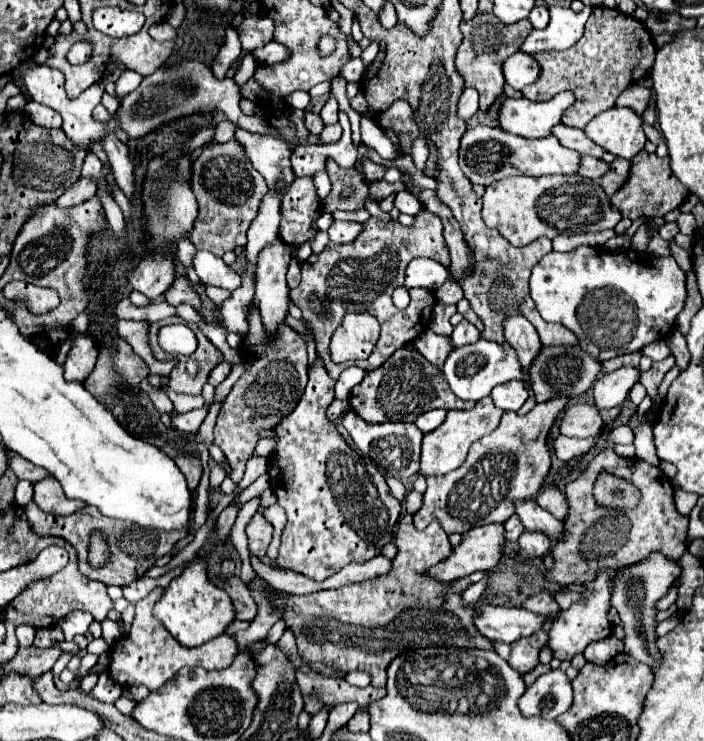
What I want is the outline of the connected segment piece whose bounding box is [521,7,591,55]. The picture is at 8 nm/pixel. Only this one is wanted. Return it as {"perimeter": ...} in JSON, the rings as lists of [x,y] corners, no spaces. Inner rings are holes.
{"perimeter":[[[551,7],[551,21],[541,31],[531,31],[531,35],[521,45],[523,53],[539,51],[565,51],[573,47],[583,33],[585,21],[591,13],[591,7],[585,7],[581,13],[565,7]]]}

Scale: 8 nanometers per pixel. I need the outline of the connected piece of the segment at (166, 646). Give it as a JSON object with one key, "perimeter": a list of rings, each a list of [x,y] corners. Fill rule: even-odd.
{"perimeter":[[[155,587],[145,599],[135,603],[135,619],[131,627],[131,635],[121,635],[121,639],[111,647],[111,665],[109,675],[119,683],[127,687],[145,685],[147,689],[159,689],[167,679],[173,679],[181,667],[205,667],[205,669],[223,669],[231,667],[235,661],[235,655],[239,653],[237,641],[229,635],[219,635],[219,639],[211,639],[211,643],[203,643],[203,647],[187,649],[181,643],[175,643],[171,635],[167,635],[167,629],[153,617],[151,609],[155,601],[163,595],[163,587]]]}

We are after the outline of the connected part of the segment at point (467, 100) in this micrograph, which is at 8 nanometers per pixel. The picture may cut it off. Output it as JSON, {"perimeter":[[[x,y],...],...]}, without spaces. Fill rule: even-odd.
{"perimeter":[[[465,87],[457,103],[457,115],[467,121],[477,113],[477,109],[479,109],[479,93],[473,87]]]}

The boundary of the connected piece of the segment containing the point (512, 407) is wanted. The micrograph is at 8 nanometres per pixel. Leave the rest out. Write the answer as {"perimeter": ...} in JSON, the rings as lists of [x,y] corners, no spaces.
{"perimeter":[[[507,381],[491,391],[493,403],[503,411],[517,411],[527,401],[527,389],[523,381]]]}

